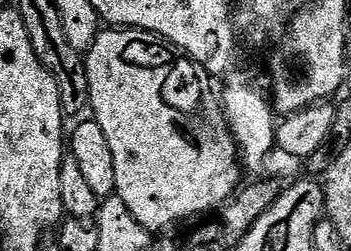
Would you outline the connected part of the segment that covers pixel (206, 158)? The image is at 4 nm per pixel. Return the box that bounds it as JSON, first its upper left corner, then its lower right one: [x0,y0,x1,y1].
[85,29,241,233]

